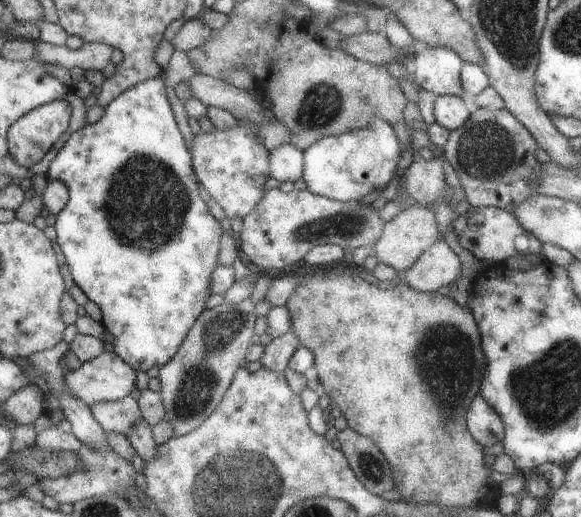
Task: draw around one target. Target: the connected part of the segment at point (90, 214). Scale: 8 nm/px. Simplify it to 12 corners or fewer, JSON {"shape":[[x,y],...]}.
{"shape":[[159,76],[76,133],[58,243],[119,357],[165,367],[221,226]]}

